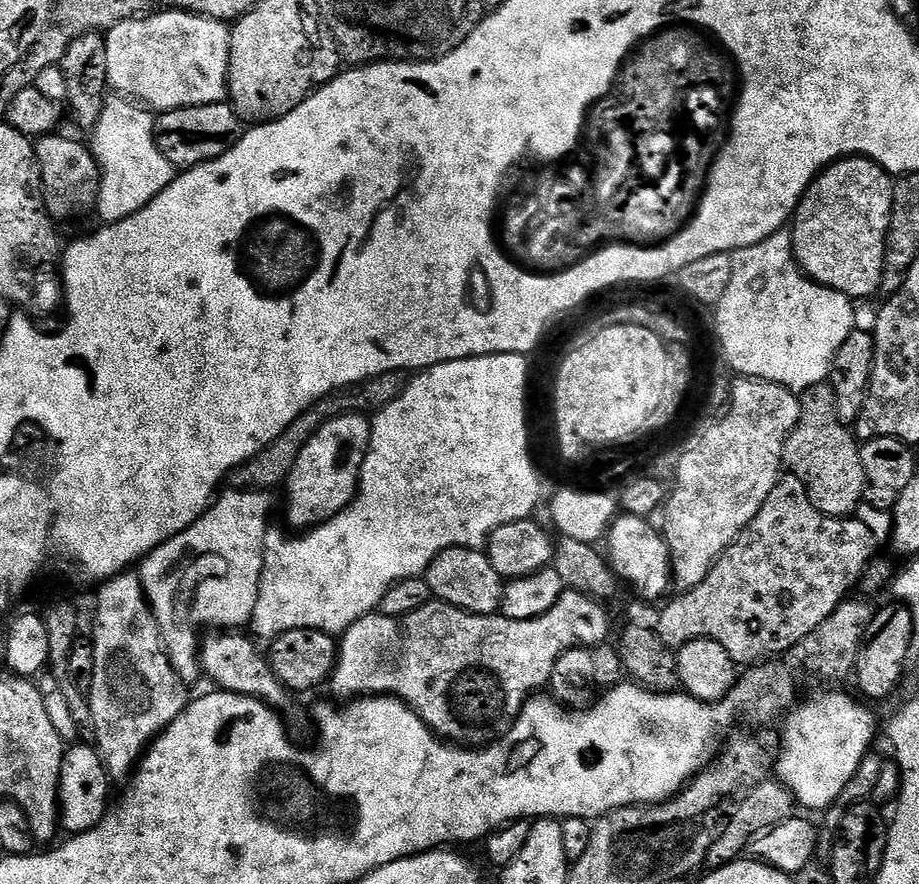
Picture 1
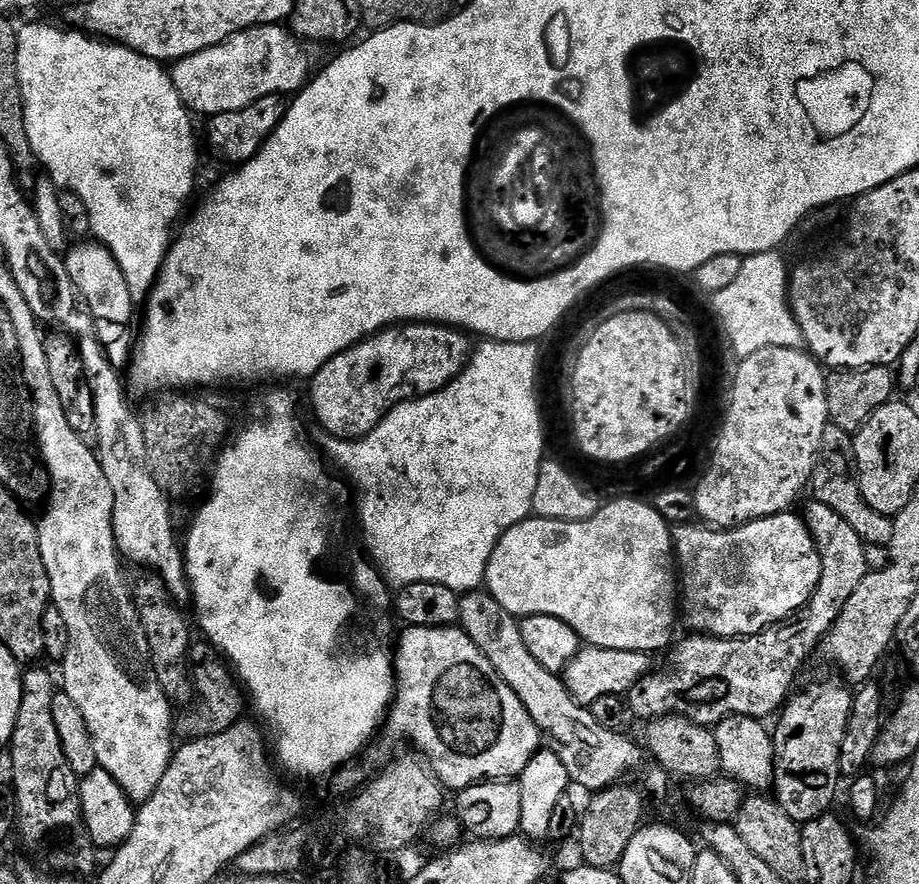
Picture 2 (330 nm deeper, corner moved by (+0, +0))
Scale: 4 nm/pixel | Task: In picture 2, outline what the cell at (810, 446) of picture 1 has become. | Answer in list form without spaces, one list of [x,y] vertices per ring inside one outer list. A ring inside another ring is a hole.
[[[829,423],[828,429],[822,434],[820,455],[816,461],[816,469],[812,472],[810,481],[811,495],[818,502],[830,506],[836,514],[842,514],[850,526],[854,526],[854,534],[862,538],[865,544],[888,544],[894,535],[894,526],[891,516],[878,514],[874,506],[862,498],[860,481],[856,475],[852,459],[852,436],[834,423]]]

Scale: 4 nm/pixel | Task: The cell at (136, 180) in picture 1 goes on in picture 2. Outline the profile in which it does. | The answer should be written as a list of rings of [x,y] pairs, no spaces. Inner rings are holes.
[[[28,24],[25,28],[19,29],[16,37],[16,65],[24,99],[26,138],[30,138],[30,146],[37,161],[48,171],[45,172],[47,179],[53,180],[57,188],[73,192],[75,196],[82,198],[82,202],[86,202],[86,210],[90,210],[91,235],[114,254],[126,278],[126,286],[130,289],[130,298],[133,302],[144,302],[147,301],[152,287],[156,285],[160,268],[168,256],[169,247],[174,239],[174,229],[177,227],[176,219],[183,214],[184,203],[191,198],[192,187],[196,184],[196,136],[192,133],[193,117],[182,102],[169,69],[161,61],[146,58],[134,50],[123,48],[121,44],[105,42],[83,30],[63,27],[55,28],[52,24]]]

